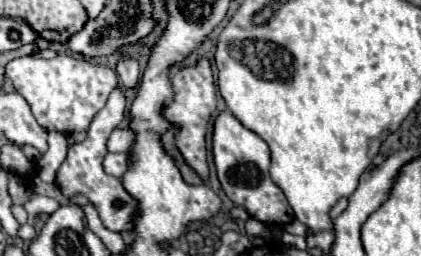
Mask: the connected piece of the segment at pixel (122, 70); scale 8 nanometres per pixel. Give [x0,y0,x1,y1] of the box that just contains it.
[116,54,140,88]

